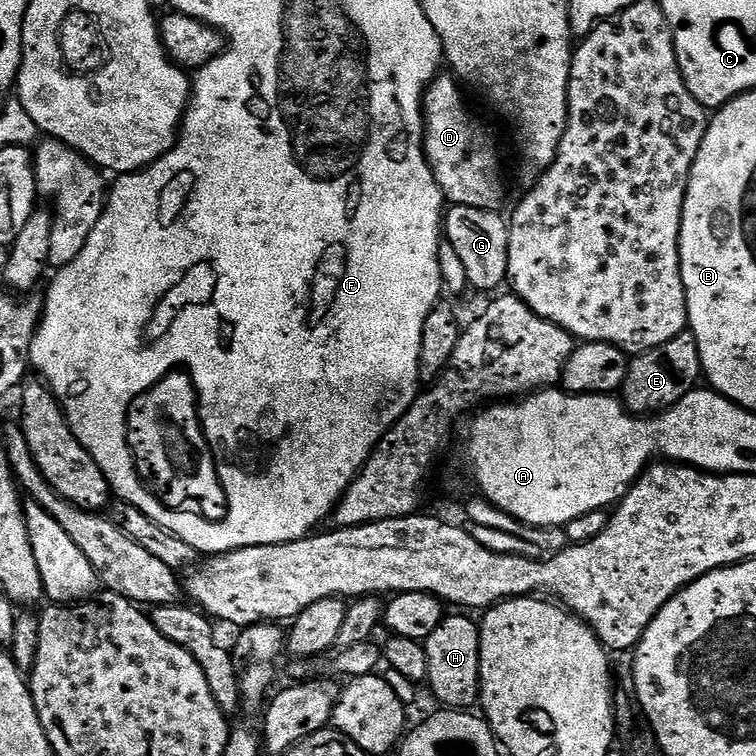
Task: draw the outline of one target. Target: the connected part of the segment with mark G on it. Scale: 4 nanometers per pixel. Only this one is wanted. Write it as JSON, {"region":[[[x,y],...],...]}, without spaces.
{"region":[[[452,204],[451,207],[447,209],[444,213],[444,218],[442,221],[442,232],[446,237],[446,243],[450,246],[454,246],[454,251],[458,254],[458,259],[462,261],[462,267],[466,269],[466,278],[468,279],[469,285],[474,289],[477,288],[480,292],[492,292],[495,293],[497,290],[495,288],[505,287],[506,281],[508,279],[508,263],[510,262],[510,250],[508,247],[510,246],[510,238],[508,237],[508,226],[509,221],[507,219],[504,220],[500,217],[501,213],[499,211],[490,209],[490,208],[475,208],[474,206],[462,206],[461,204]]]}

